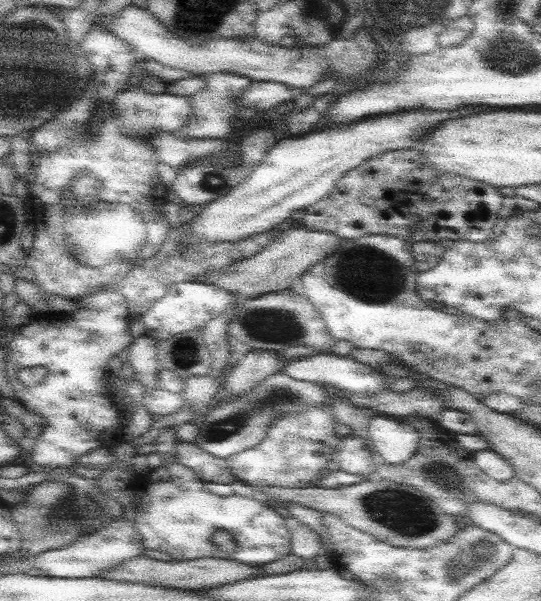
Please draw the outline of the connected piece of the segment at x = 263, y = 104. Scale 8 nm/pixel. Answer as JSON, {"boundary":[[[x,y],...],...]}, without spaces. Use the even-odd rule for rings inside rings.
{"boundary":[[[253,81],[238,96],[240,106],[256,108],[257,111],[267,111],[285,101],[294,99],[297,91],[281,82]]]}

